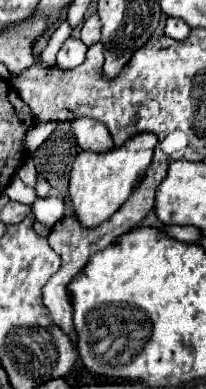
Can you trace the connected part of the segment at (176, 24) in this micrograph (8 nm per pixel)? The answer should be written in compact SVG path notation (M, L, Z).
M168 18L166 20L166 36L174 40L186 40L190 34L190 26L182 18Z

